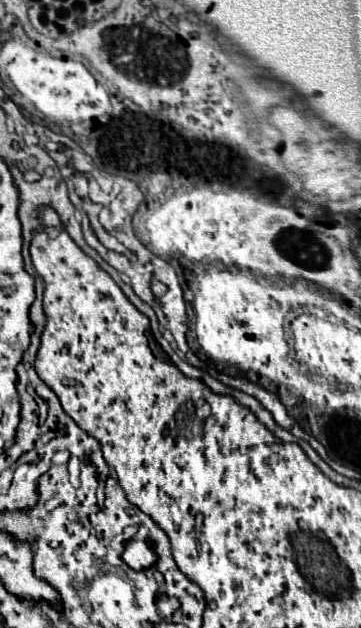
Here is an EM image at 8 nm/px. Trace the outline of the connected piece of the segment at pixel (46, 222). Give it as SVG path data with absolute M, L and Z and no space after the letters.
M44 207L44 209L40 209L40 217L42 217L42 225L44 227L60 227L62 229L62 225L60 225L60 219L58 219L58 215L52 211L52 209L48 209L48 207Z

